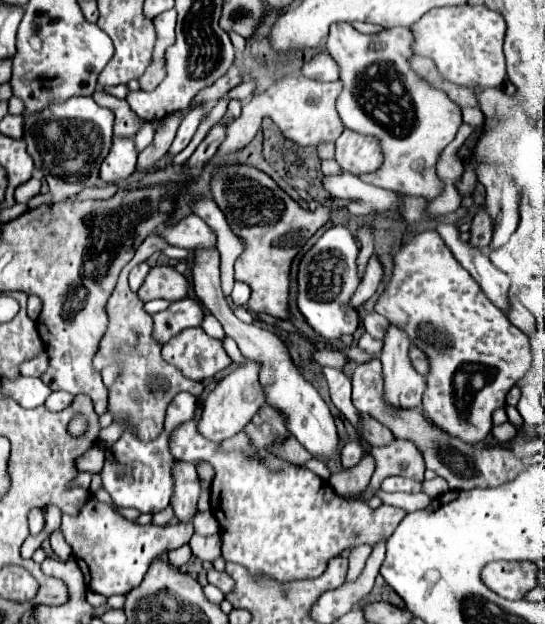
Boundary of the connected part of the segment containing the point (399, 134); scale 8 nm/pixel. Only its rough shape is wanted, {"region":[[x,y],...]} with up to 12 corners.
{"region":[[330,27],[344,127],[384,165],[360,179],[434,201],[462,111],[408,65],[412,35]]}

